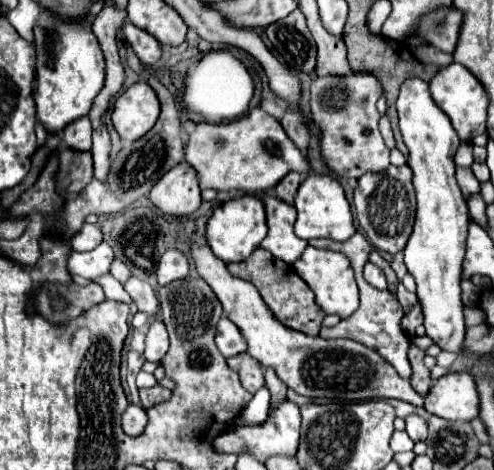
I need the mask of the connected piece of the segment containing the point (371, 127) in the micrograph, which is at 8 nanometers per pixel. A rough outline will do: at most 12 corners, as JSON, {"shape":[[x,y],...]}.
{"shape":[[373,74],[317,78],[313,120],[339,176],[387,170]]}

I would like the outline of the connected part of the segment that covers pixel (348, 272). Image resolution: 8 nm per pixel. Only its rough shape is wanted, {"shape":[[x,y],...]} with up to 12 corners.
{"shape":[[307,246],[293,270],[325,314],[349,318],[359,288],[343,254]]}

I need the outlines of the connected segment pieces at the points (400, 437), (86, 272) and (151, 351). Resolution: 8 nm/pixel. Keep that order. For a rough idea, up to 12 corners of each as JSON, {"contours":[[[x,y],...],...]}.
{"contours":[[[395,430],[391,436],[393,452],[413,450],[415,442],[407,432]],[[101,242],[91,252],[73,252],[71,274],[93,280],[109,274],[111,246]],[[153,320],[145,340],[145,358],[159,362],[169,348],[167,330]]]}

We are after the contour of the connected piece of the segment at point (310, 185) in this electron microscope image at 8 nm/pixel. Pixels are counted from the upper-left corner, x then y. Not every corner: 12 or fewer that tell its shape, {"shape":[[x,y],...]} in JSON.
{"shape":[[309,174],[297,190],[295,234],[355,234],[341,184]]}

